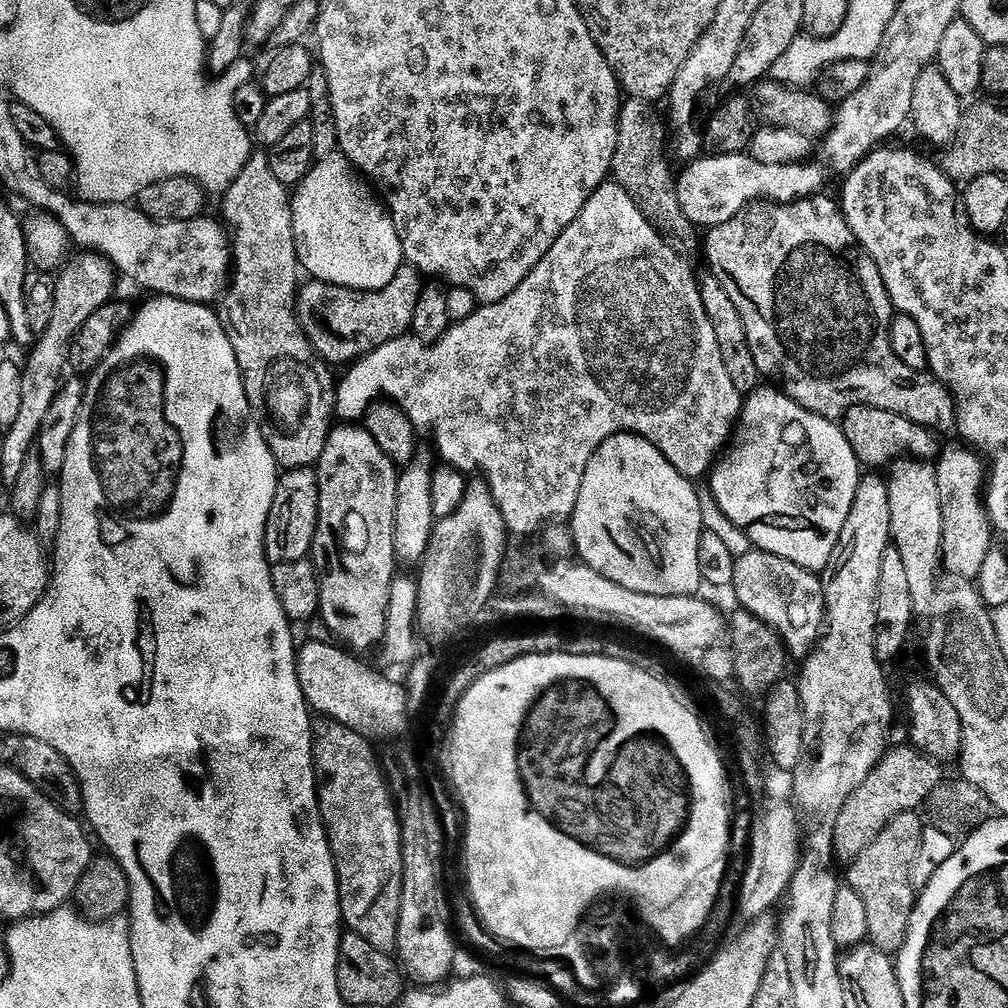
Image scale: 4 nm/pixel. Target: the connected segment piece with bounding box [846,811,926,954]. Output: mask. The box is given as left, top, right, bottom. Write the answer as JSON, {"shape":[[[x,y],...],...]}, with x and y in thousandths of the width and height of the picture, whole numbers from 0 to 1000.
{"shape":[[[912,805],[891,808],[887,815],[851,847],[846,857],[840,858],[839,875],[855,891],[859,898],[861,918],[861,933],[873,944],[892,945],[893,939],[901,926],[901,916],[905,910],[905,902],[911,892],[903,875],[905,856],[915,839],[915,827],[919,817]]]}

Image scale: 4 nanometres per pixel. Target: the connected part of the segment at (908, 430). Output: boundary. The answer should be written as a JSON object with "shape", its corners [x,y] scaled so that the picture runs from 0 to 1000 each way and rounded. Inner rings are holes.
{"shape":[[[847,403],[836,415],[835,424],[839,431],[839,438],[853,455],[854,461],[881,460],[888,461],[898,454],[912,458],[925,458],[930,455],[935,440],[932,440],[930,430],[924,425],[908,421],[895,411],[887,411],[883,407],[871,407],[867,403]]]}

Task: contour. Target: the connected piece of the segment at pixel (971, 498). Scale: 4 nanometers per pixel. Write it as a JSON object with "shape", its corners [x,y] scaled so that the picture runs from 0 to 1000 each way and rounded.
{"shape":[[[944,440],[932,449],[928,457],[931,487],[935,494],[935,522],[937,523],[937,563],[945,571],[967,576],[974,565],[974,558],[986,546],[986,525],[980,515],[974,487],[978,480],[977,461],[958,442]]]}

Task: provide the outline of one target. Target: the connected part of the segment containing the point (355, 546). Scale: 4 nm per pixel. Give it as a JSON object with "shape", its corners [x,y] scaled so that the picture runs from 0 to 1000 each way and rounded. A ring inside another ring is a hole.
{"shape":[[[333,423],[327,432],[318,450],[315,459],[313,461],[313,473],[315,474],[315,522],[312,530],[312,538],[308,555],[313,563],[313,572],[317,574],[317,606],[316,614],[321,614],[321,619],[330,627],[332,634],[340,642],[353,649],[362,649],[369,642],[376,640],[380,636],[384,626],[386,603],[389,595],[389,579],[395,571],[395,557],[393,555],[393,543],[391,542],[391,518],[393,517],[393,499],[395,498],[395,464],[389,459],[383,450],[379,450],[379,442],[371,438],[371,435],[366,431],[364,425],[360,423]]]}

